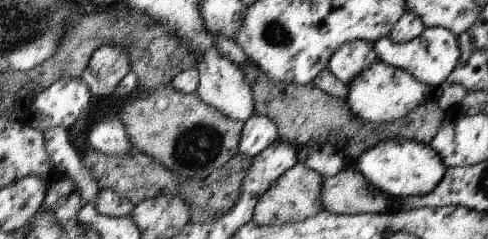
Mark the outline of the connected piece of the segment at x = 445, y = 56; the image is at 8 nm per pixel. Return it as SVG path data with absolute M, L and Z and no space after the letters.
M443 26L426 27L425 31L411 41L398 44L387 36L375 42L377 59L383 60L398 68L403 68L430 86L443 86L449 79L453 70L456 69L461 55L461 47L458 37L448 28Z

